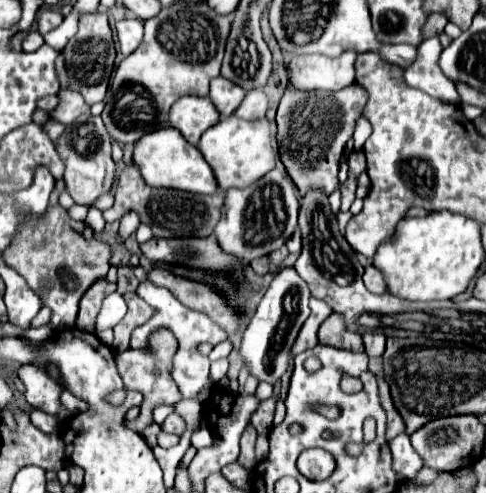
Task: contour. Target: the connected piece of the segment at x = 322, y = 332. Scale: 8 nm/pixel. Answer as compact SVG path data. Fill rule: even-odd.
M332 313L322 327L318 329L318 341L322 345L332 345L338 349L350 349L350 351L364 351L362 345L362 337L358 333L346 331L346 323L342 319L342 315Z

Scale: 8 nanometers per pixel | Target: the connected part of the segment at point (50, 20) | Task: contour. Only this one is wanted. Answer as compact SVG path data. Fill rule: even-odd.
M42 9L38 15L38 31L40 35L50 33L52 29L56 29L62 23L62 15L58 11L50 11L50 9Z

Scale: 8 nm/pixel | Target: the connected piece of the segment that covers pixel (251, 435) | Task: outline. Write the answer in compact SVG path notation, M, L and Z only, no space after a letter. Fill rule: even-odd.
M252 425L246 427L246 431L240 437L240 457L238 463L246 469L256 467L256 457L254 457L254 443L256 443L256 429Z

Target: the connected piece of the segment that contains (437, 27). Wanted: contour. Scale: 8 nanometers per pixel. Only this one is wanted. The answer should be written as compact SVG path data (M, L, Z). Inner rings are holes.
M434 13L434 15L430 15L430 17L428 17L428 21L426 21L426 27L422 29L422 33L424 33L424 39L426 39L426 37L432 37L432 35L440 35L440 33L444 31L446 23L448 23L446 15L440 15L440 13Z

